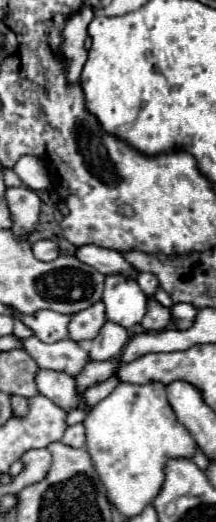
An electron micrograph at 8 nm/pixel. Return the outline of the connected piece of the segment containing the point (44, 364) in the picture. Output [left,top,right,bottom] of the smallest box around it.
[23,337,91,377]

